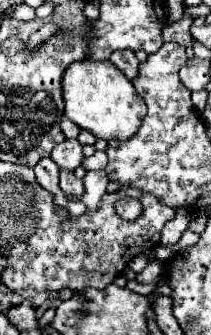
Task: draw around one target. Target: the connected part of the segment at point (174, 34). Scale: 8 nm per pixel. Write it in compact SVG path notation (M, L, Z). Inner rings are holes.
M185 16L181 22L173 22L173 24L165 24L163 30L161 30L161 38L163 42L177 42L181 46L191 46L191 32L189 32L189 26L191 26L193 18Z

